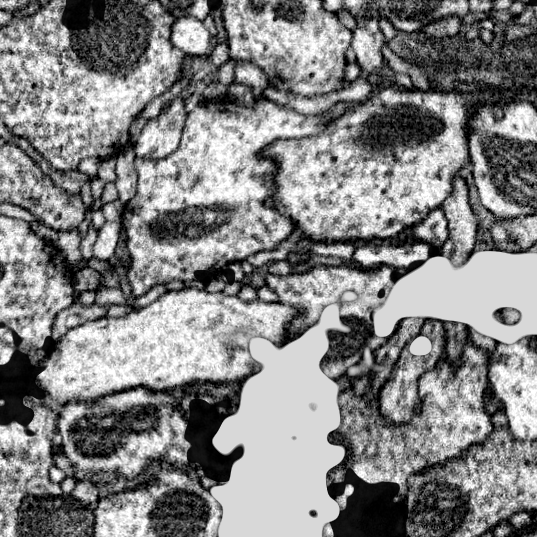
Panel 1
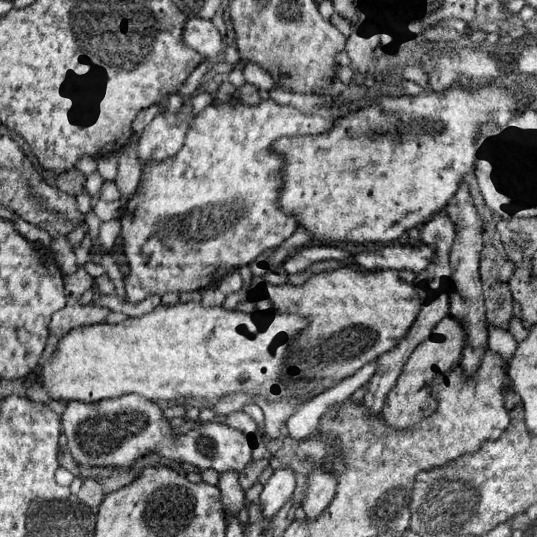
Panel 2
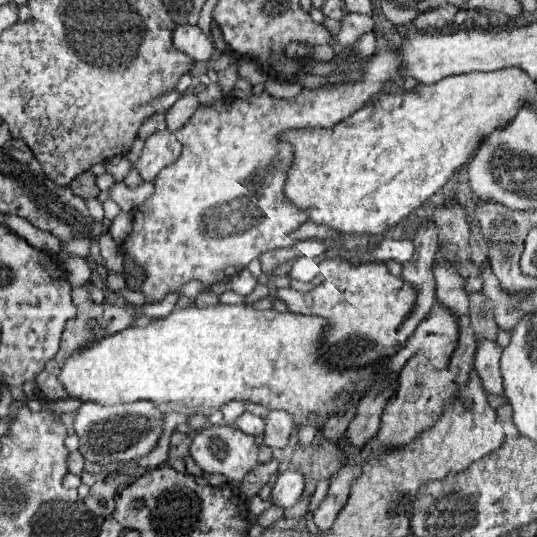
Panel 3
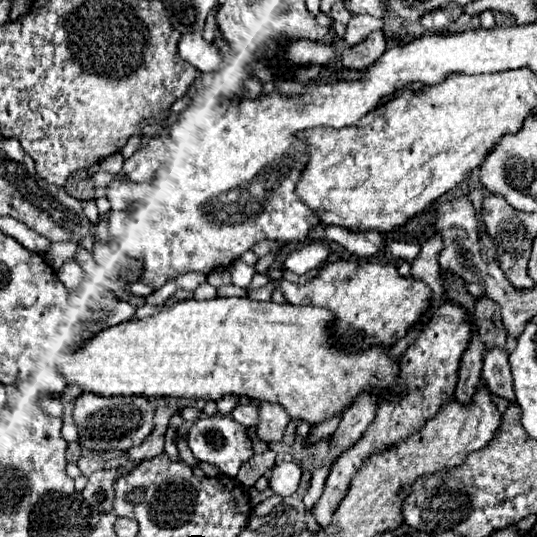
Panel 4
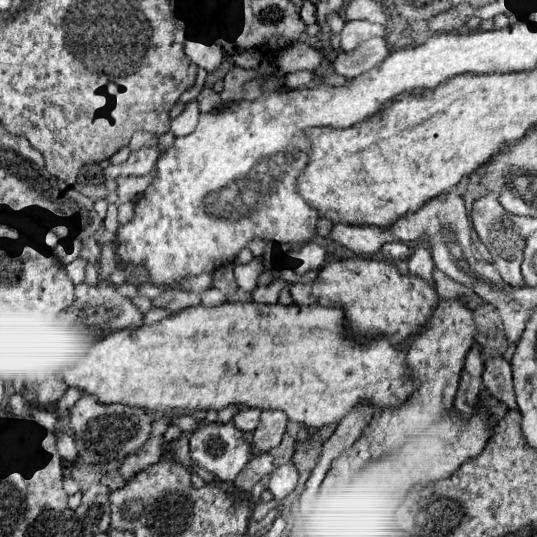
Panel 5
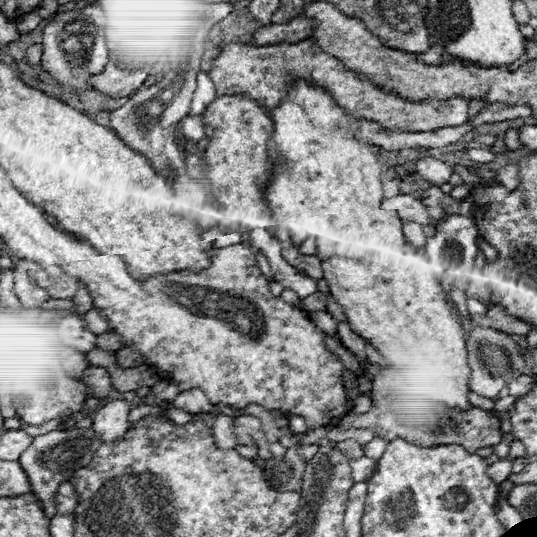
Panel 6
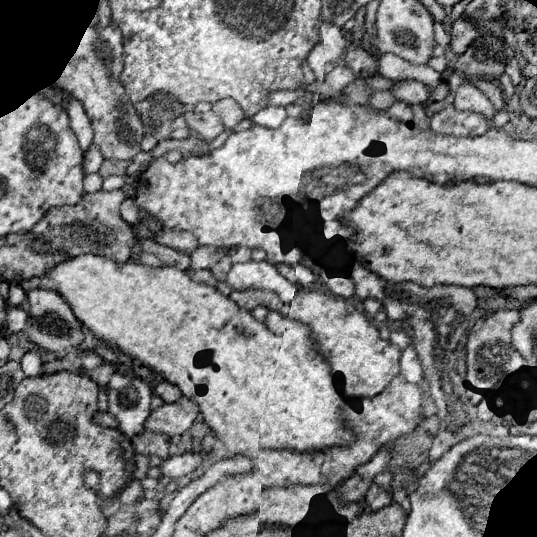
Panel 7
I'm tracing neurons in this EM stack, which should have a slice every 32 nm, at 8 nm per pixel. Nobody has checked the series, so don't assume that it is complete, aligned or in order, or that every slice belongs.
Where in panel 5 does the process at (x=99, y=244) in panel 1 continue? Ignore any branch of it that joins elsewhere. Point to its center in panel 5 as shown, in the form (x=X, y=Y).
(x=125, y=213)

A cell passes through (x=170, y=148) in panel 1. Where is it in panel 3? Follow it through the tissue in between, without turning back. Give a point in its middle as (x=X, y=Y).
(x=162, y=149)

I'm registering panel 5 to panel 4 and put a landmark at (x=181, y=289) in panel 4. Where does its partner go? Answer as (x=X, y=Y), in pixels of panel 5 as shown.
(x=185, y=293)

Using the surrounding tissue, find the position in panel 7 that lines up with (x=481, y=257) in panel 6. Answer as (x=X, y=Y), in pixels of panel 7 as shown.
(x=103, y=410)

